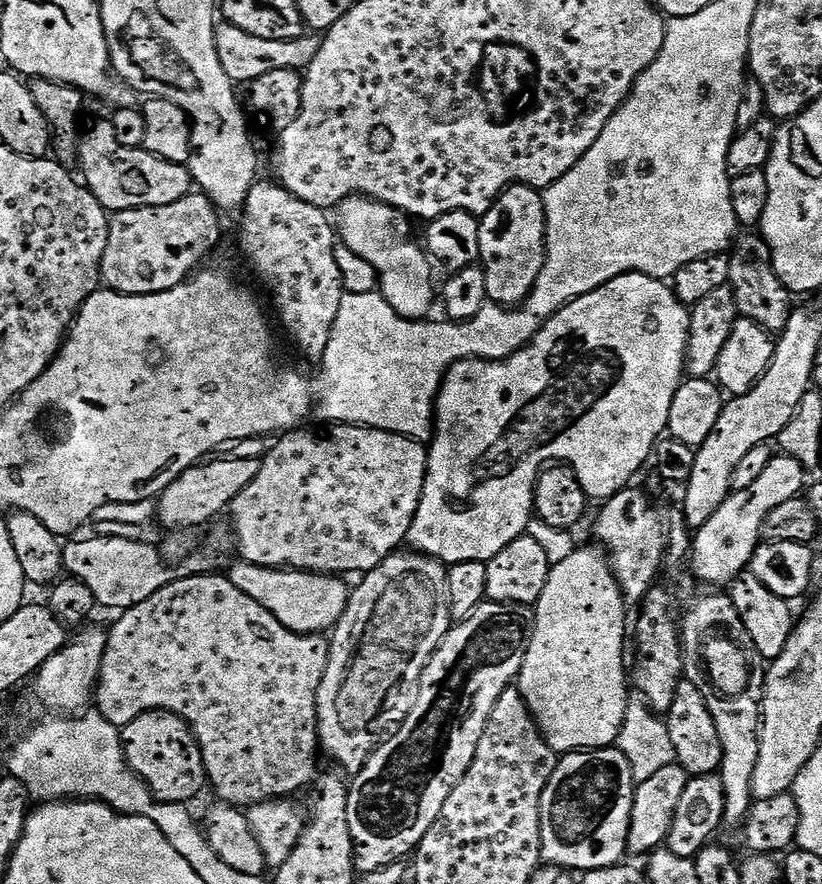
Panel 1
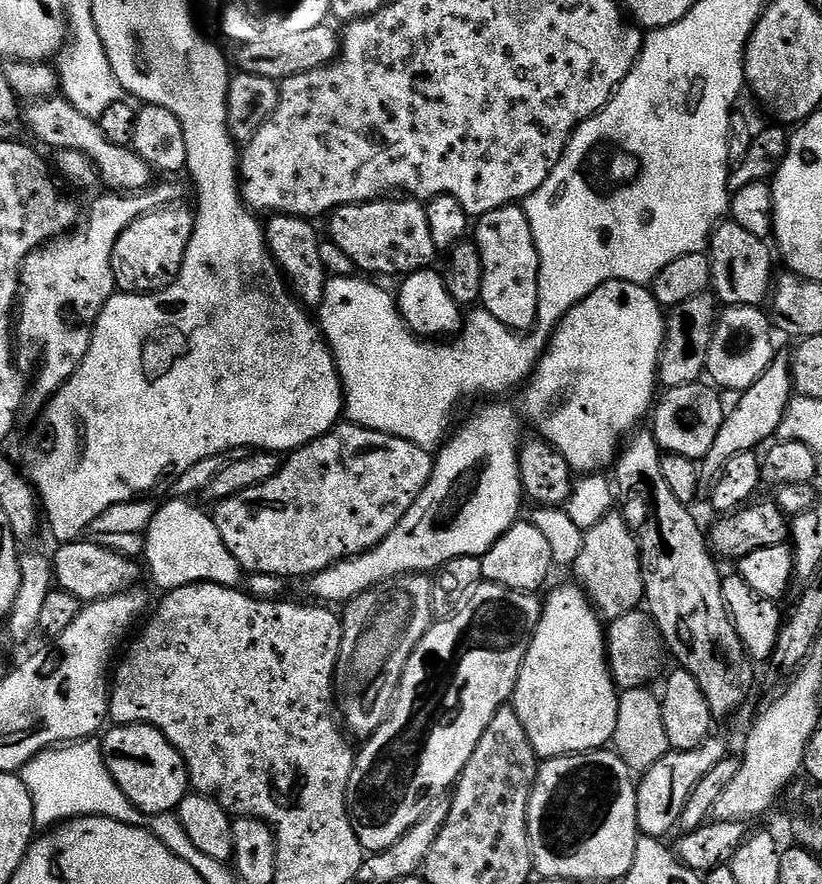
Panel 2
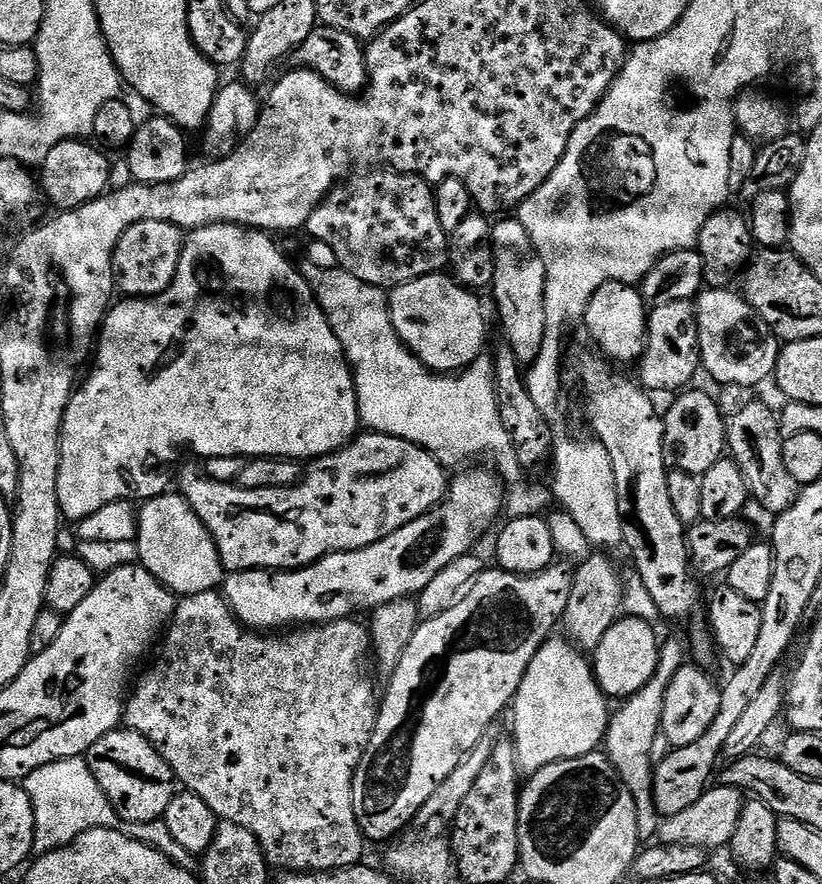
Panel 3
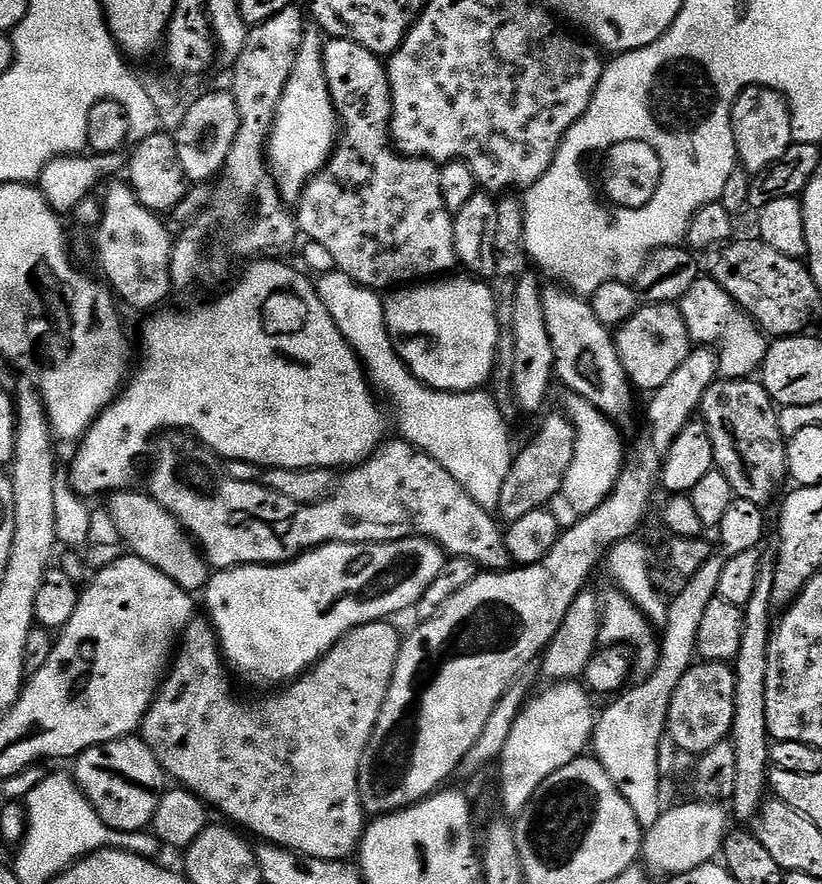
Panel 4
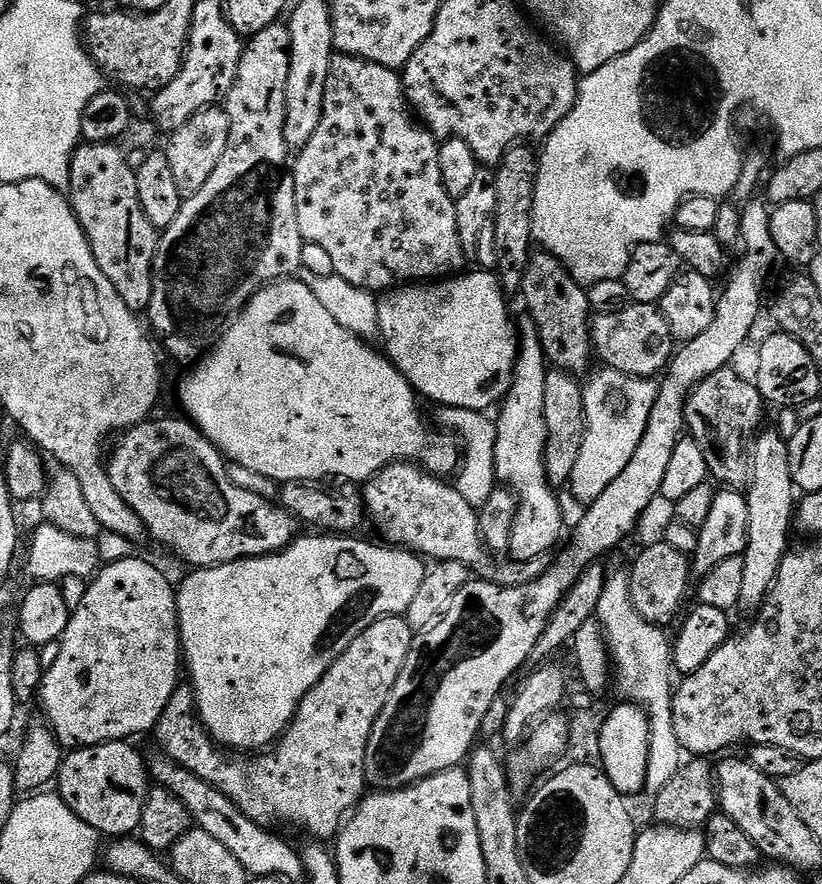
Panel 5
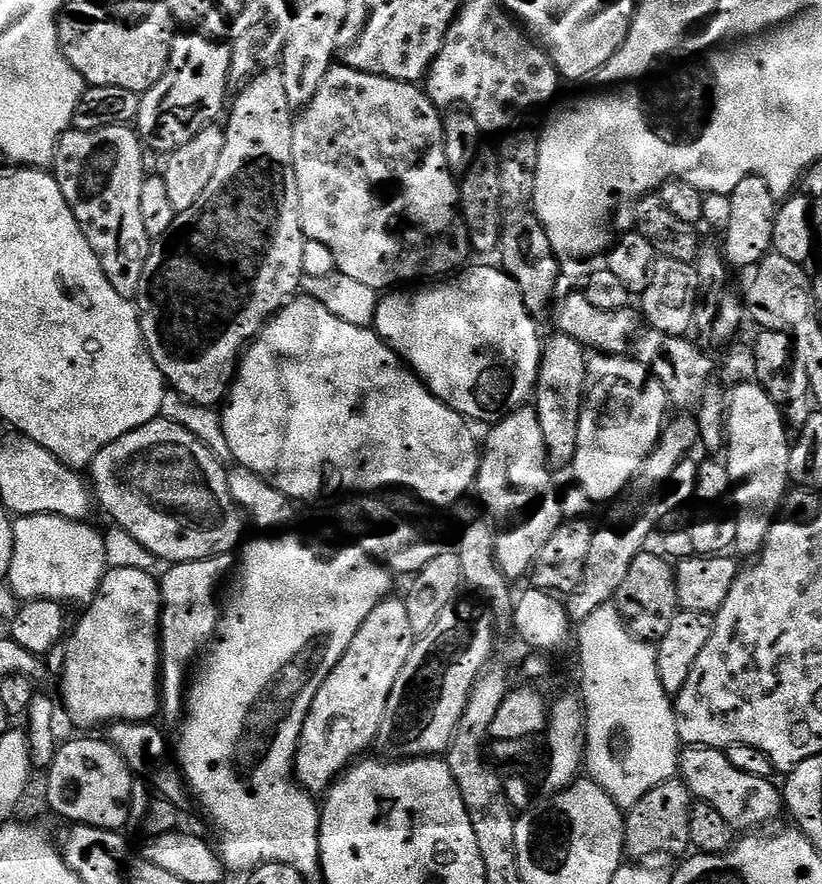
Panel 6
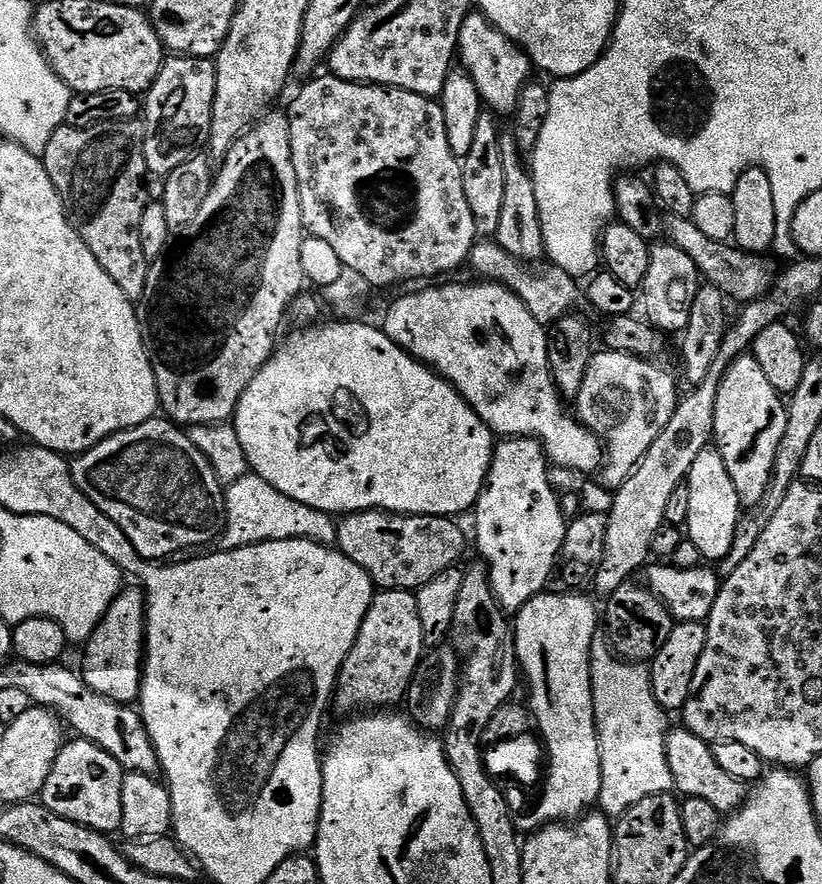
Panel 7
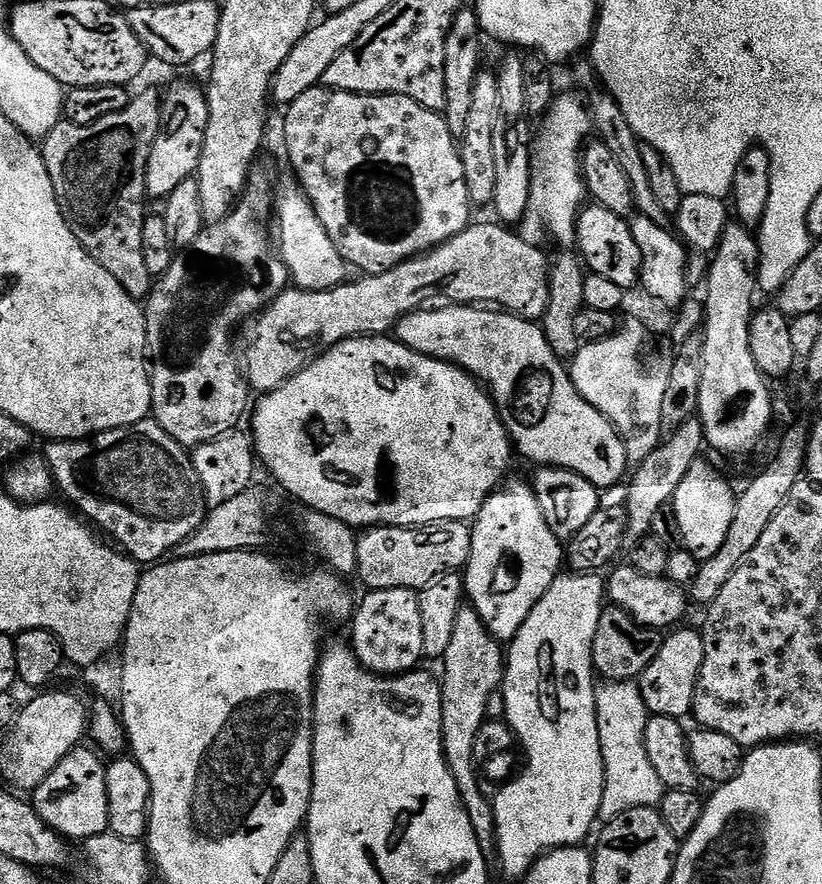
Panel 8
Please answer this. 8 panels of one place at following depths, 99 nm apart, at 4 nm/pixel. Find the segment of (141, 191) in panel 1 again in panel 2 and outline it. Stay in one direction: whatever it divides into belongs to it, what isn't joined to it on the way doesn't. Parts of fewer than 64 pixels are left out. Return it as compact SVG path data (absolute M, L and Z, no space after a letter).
M62 96L48 97L45 100L29 101L21 109L21 125L25 125L44 145L53 151L77 151L91 161L99 183L116 194L135 194L145 191L152 183L154 170L129 147L114 146L102 134L97 119L84 115Z

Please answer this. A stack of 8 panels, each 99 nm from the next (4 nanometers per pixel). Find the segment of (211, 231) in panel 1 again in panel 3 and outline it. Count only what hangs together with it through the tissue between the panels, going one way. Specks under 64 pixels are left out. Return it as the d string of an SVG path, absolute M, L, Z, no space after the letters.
M143 220L130 226L112 253L117 289L128 298L147 298L165 292L176 277L185 239L181 228L170 222Z

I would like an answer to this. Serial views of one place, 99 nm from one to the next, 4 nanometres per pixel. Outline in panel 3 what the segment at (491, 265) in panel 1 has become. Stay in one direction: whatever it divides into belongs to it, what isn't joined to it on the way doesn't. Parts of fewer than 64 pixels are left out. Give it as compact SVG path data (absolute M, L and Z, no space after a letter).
M519 218L497 219L492 226L492 245L496 265L490 295L496 299L496 312L500 315L500 328L504 331L503 343L515 354L516 361L521 366L531 366L538 358L542 342L546 338L544 263L536 255L530 234Z

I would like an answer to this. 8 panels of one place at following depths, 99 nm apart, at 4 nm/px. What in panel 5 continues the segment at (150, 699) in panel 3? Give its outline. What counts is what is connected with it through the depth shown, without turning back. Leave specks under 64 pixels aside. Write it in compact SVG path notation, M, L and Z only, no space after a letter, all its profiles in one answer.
M383 616L383 618L376 620L370 626L366 626L366 630L362 630L362 634L358 634L358 638L354 638L354 642L350 642L350 646L345 652L332 663L330 670L326 670L324 677L308 691L306 698L302 698L300 709L296 712L296 717L292 719L291 726L284 731L284 735L276 741L274 747L271 750L261 751L259 754L241 754L235 750L225 750L221 745L217 744L208 735L208 732L198 719L196 713L196 693L188 686L177 687L175 694L170 698L170 702L162 714L162 718L157 722L154 729L154 737L156 736L157 742L160 743L159 751L167 756L169 760L173 760L178 766L190 770L190 774L198 774L198 778L202 778L202 782L206 782L207 784L211 784L213 788L222 790L222 794L226 794L226 798L230 798L230 802L234 802L234 806L238 806L238 810L242 810L242 814L246 814L246 818L250 818L255 824L263 824L265 826L276 826L272 824L293 824L294 827L301 828L304 832L309 832L312 835L309 837L313 841L335 841L340 829L344 826L344 821L356 811L356 805L366 795L366 785L364 782L366 746L370 742L370 734L374 730L374 722L378 722L378 718L386 706L386 698L390 698L390 690L394 690L394 682L398 682L398 674L402 674L402 666L410 654L410 646L412 645L413 639L414 633L412 627L408 625L408 621L404 616Z

